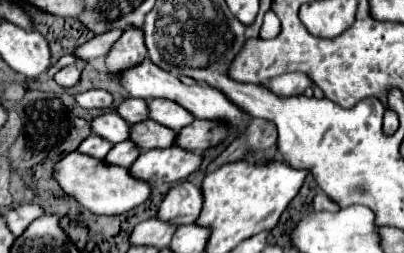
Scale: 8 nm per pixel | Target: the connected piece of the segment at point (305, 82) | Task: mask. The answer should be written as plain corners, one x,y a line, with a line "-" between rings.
286,73
286,75
270,79
264,87
268,91
274,91
280,97
288,97
288,95
302,95
306,87
312,87
312,83
302,73

